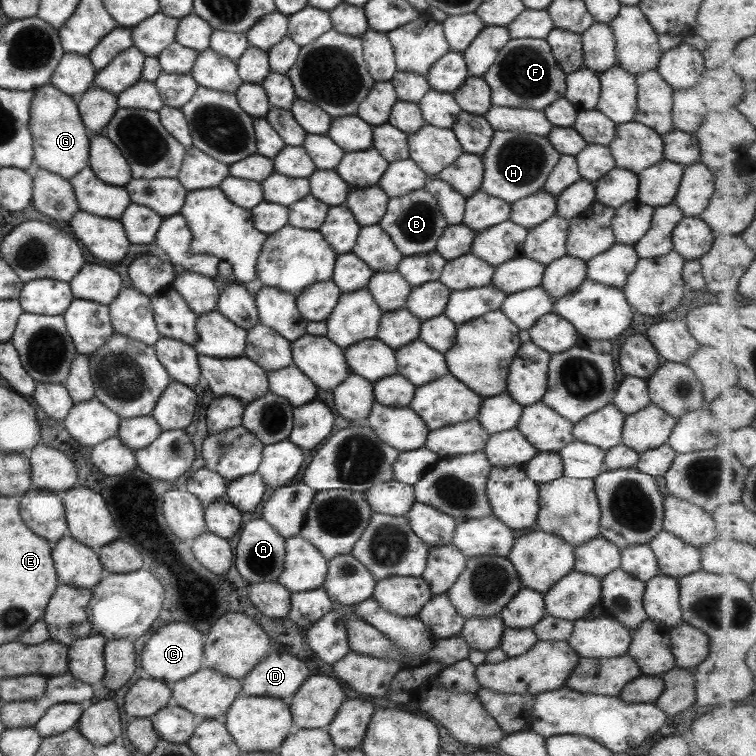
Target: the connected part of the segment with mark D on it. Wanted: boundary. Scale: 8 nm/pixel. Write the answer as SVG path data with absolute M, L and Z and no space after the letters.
M269 653L241 678L241 697L288 700L309 676L307 666L287 653Z

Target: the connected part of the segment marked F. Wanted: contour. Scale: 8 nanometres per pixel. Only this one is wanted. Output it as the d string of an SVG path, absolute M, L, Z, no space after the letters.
M538 38L509 39L497 51L493 64L482 79L489 87L491 106L516 109L543 110L550 102L564 96L566 85L566 74L553 58L550 46L545 39Z

